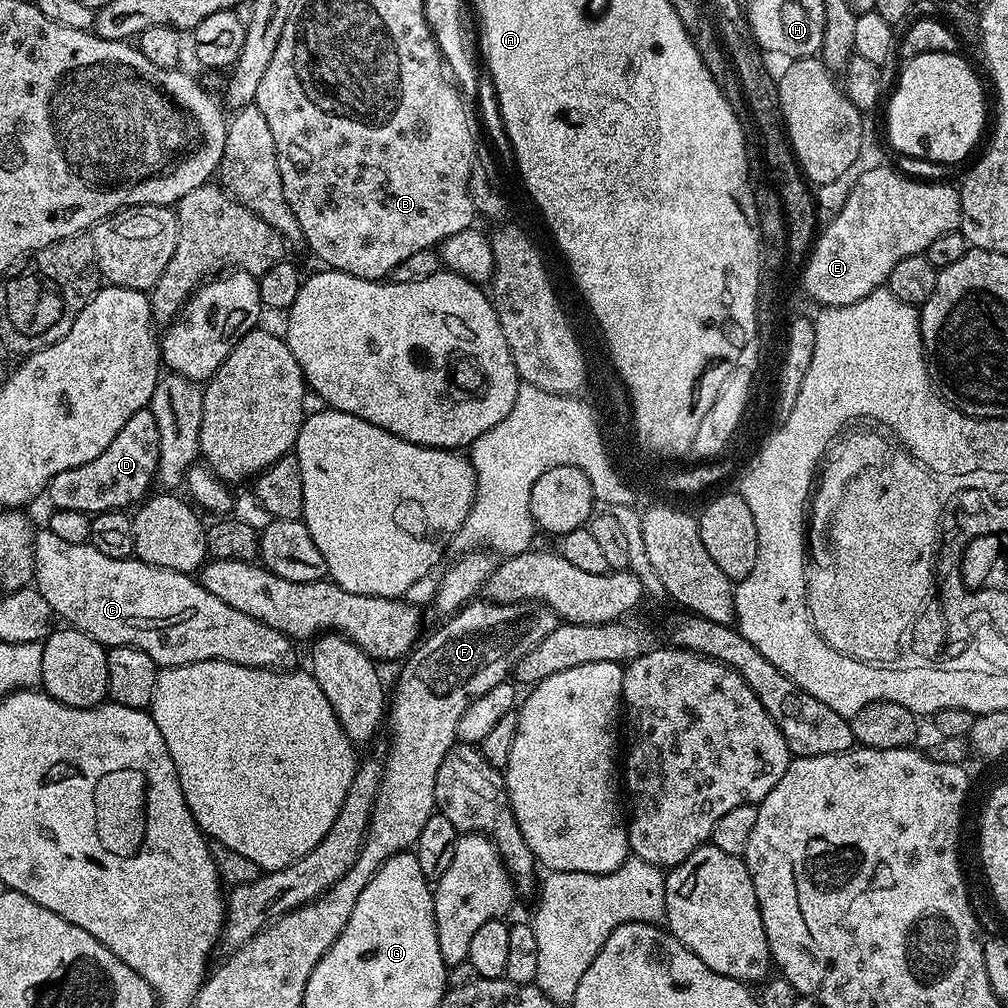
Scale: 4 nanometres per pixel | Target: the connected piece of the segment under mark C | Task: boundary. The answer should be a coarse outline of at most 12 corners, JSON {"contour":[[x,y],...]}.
{"contour":[[35,533],[69,627],[166,668],[297,667],[297,645],[189,573]]}

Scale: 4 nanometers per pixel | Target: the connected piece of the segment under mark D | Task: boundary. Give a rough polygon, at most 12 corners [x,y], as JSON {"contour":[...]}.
{"contour":[[138,410],[94,462],[54,474],[53,509],[128,510],[149,495],[158,422]]}

